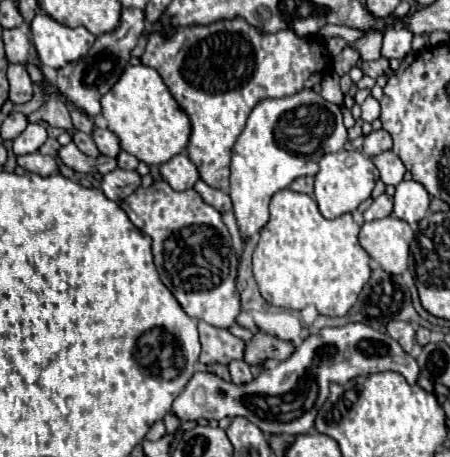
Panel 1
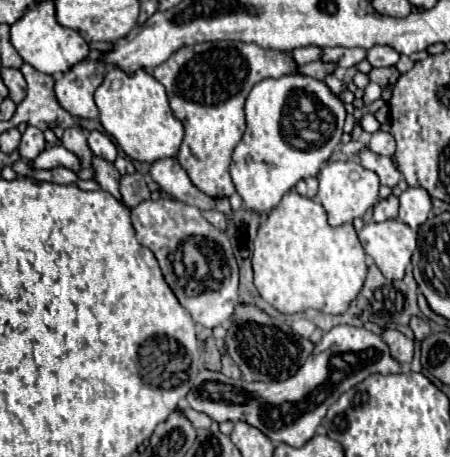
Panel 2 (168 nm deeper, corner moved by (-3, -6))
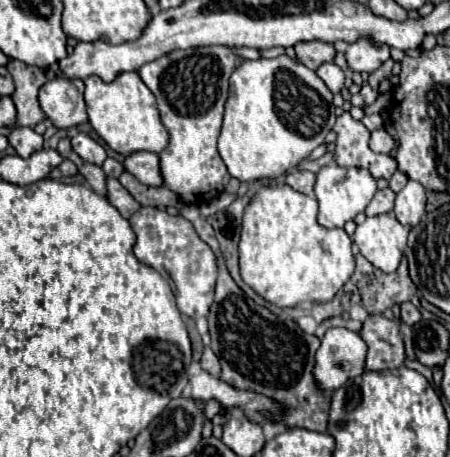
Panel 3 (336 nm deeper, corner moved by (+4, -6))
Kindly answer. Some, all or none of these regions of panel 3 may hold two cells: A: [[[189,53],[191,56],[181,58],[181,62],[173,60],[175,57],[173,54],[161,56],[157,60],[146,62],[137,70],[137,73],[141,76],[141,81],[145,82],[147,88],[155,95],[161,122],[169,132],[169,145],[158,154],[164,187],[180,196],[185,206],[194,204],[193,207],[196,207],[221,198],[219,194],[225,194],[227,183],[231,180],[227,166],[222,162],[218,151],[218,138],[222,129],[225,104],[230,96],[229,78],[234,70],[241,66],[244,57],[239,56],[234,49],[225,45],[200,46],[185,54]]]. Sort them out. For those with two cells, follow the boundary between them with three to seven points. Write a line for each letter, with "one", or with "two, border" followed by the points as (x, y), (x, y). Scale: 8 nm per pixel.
A: one

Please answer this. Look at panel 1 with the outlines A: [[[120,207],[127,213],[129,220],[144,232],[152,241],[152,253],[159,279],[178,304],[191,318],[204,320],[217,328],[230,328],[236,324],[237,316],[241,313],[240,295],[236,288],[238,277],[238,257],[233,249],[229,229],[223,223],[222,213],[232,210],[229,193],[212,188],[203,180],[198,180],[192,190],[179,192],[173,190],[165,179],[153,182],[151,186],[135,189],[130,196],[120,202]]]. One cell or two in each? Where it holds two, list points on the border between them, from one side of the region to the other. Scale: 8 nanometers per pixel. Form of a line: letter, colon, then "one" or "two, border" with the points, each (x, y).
A: two, border (193, 189), (207, 202), (221, 213)

